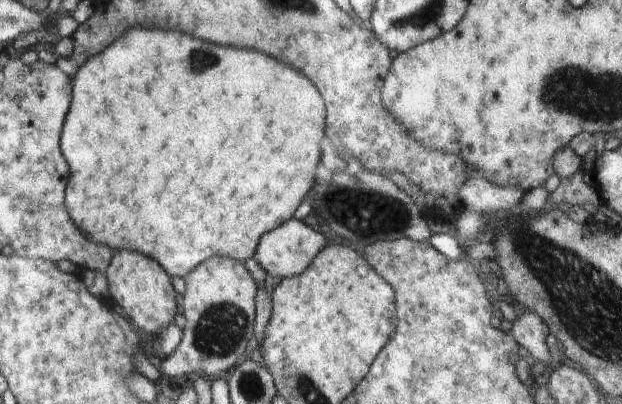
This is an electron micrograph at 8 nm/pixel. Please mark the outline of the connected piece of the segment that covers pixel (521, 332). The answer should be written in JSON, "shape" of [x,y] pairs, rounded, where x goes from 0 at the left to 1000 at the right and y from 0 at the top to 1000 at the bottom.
{"shape":[[[846,767],[823,800],[822,827],[830,849],[842,859],[859,884],[860,894],[868,894],[871,903],[879,906],[879,916],[887,913],[883,906],[886,869],[878,849],[878,834],[883,824],[884,819],[875,804],[875,795],[854,767]]]}

